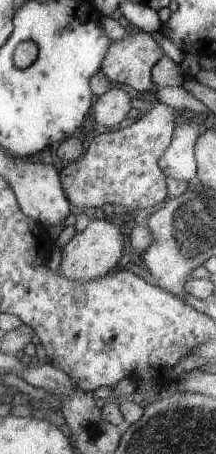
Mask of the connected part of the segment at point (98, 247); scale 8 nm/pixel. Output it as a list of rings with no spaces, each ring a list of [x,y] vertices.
[[[94,216],[89,226],[61,248],[62,260],[59,272],[70,281],[85,283],[104,277],[116,269],[117,263],[123,256],[124,245],[127,237],[122,234],[118,226],[114,226],[113,220],[98,219]]]

